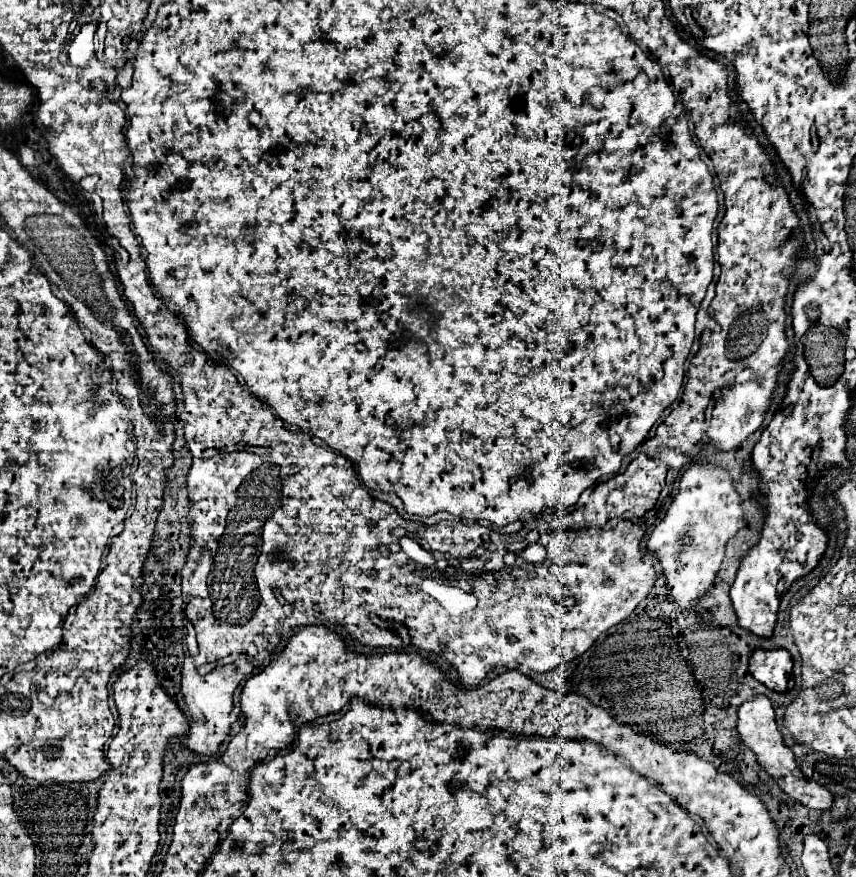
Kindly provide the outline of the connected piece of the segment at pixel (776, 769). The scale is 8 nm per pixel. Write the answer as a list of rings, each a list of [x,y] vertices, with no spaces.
[[[756,695],[754,699],[750,701],[744,701],[740,707],[738,707],[738,723],[736,723],[736,729],[740,733],[740,739],[742,743],[754,751],[754,755],[758,757],[758,763],[766,769],[766,773],[780,785],[780,789],[792,797],[796,803],[808,807],[808,809],[830,809],[832,807],[832,793],[828,789],[824,789],[822,785],[818,785],[816,781],[812,779],[806,779],[796,761],[794,761],[794,755],[792,751],[784,745],[782,741],[782,735],[774,723],[774,707],[770,703],[770,699],[766,695]]]

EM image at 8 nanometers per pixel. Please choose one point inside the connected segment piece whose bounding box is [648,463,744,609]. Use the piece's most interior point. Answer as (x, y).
(690, 540)

